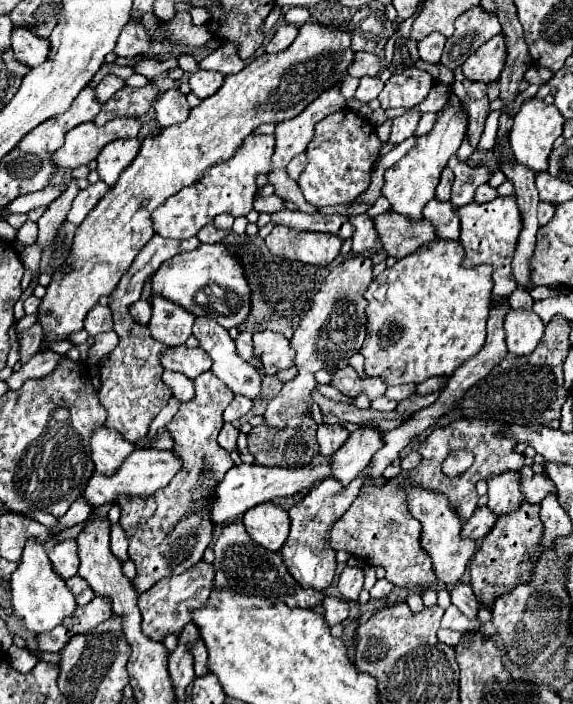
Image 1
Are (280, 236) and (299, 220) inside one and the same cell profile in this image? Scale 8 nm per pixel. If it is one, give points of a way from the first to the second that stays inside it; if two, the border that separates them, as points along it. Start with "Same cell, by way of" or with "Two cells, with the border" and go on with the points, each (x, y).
Two cells, with the border (275, 224), (284, 225), (285, 227), (292, 227), (301, 231), (332, 233), (338, 235), (339, 237), (342, 237), (344, 240)

